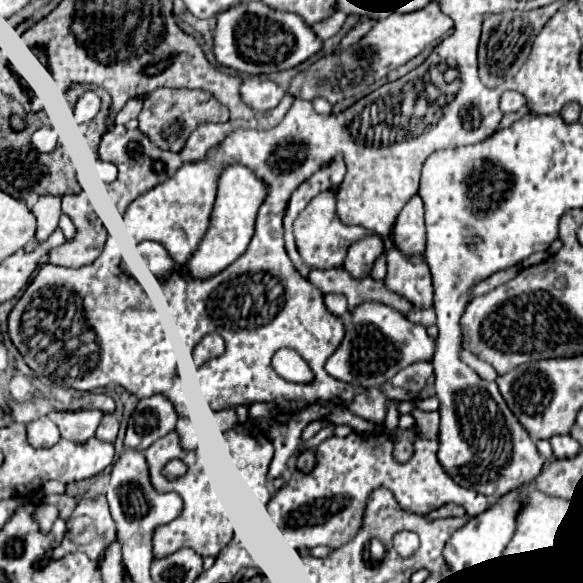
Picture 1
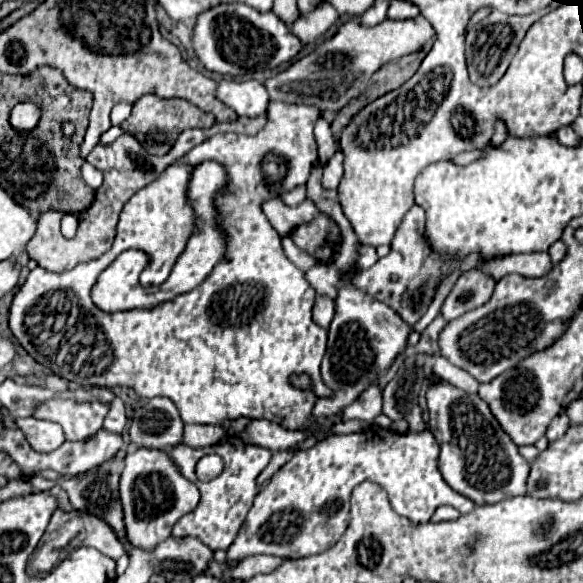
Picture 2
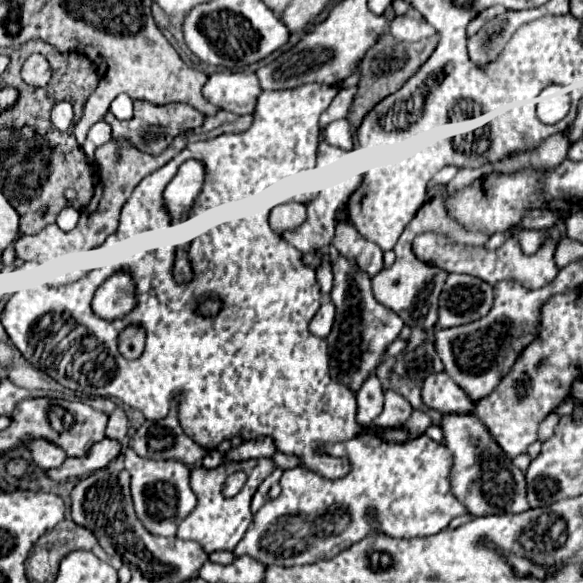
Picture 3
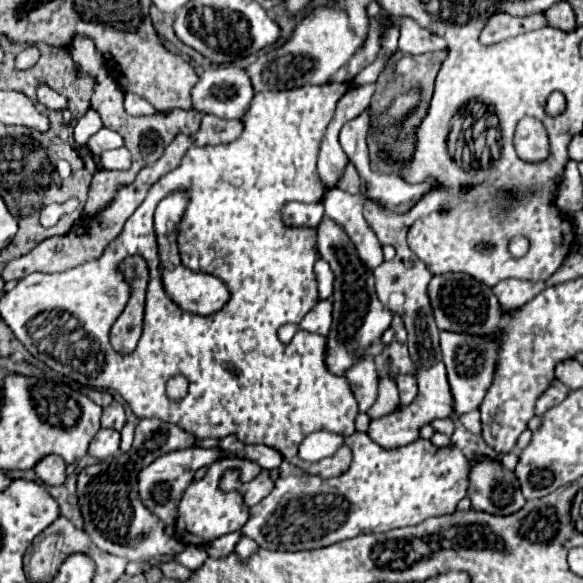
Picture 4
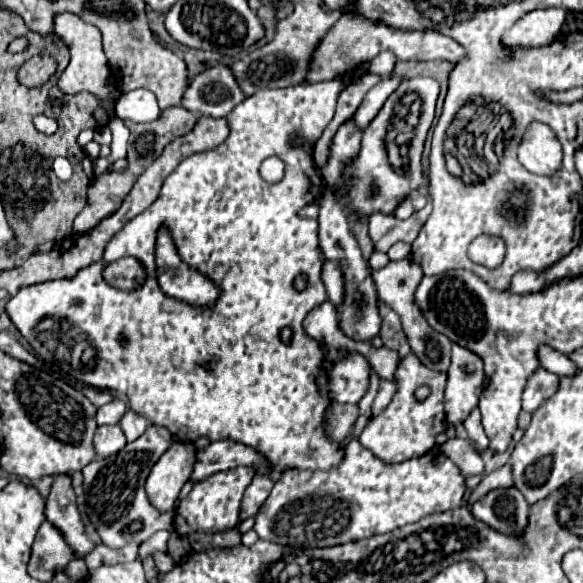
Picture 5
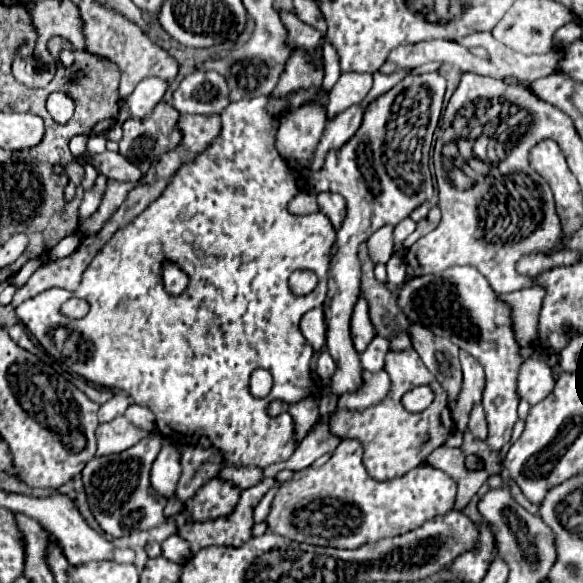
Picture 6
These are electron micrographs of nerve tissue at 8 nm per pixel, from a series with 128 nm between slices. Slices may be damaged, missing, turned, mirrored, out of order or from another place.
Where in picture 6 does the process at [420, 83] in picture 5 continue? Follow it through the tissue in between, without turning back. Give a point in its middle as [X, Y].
[375, 197]

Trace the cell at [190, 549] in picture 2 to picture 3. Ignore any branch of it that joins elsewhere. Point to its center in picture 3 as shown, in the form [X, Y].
[103, 503]

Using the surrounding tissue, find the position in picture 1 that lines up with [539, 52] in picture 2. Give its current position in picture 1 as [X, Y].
[551, 46]

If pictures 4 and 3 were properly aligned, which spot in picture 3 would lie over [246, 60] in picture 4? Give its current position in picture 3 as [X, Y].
[246, 59]

